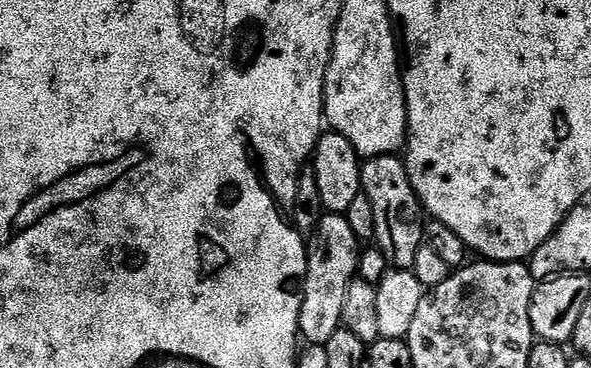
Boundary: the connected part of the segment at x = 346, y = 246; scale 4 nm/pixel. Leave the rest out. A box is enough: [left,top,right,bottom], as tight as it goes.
[299,212,359,346]

